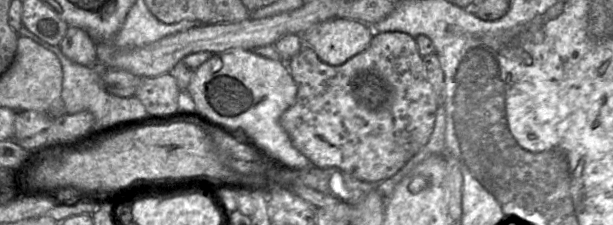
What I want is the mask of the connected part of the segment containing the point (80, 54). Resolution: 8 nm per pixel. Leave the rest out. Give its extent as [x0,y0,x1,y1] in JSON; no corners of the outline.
[59,26,97,66]

